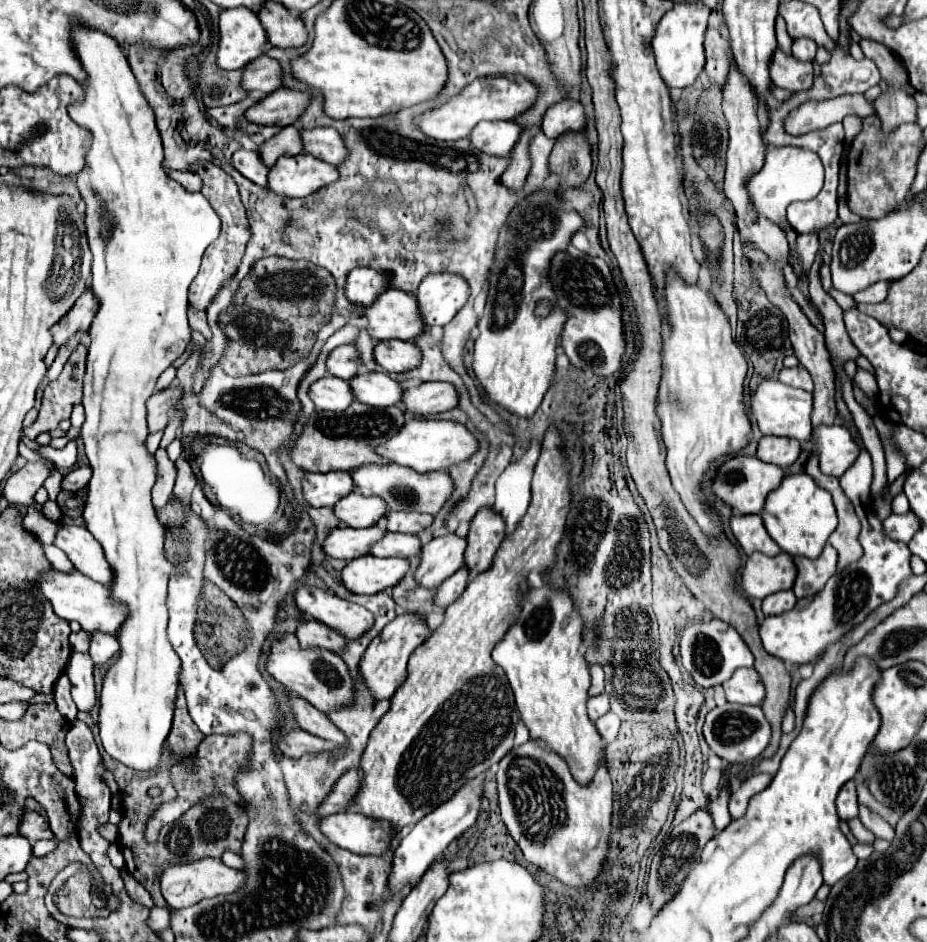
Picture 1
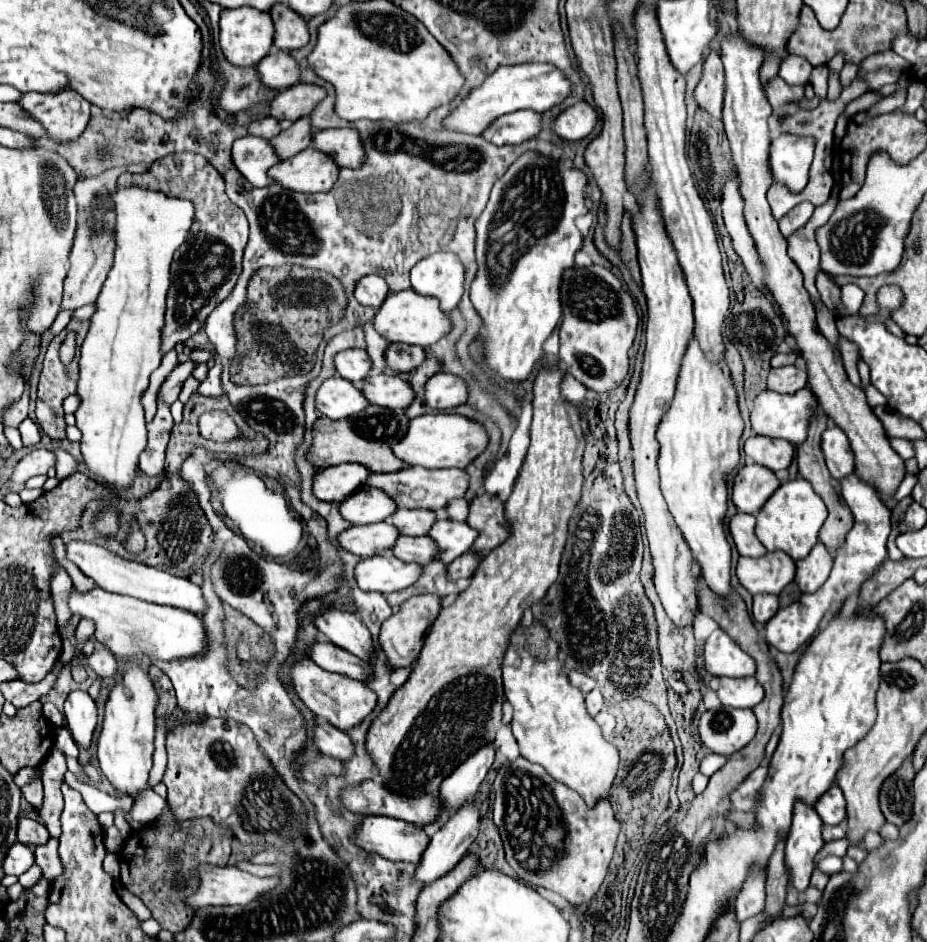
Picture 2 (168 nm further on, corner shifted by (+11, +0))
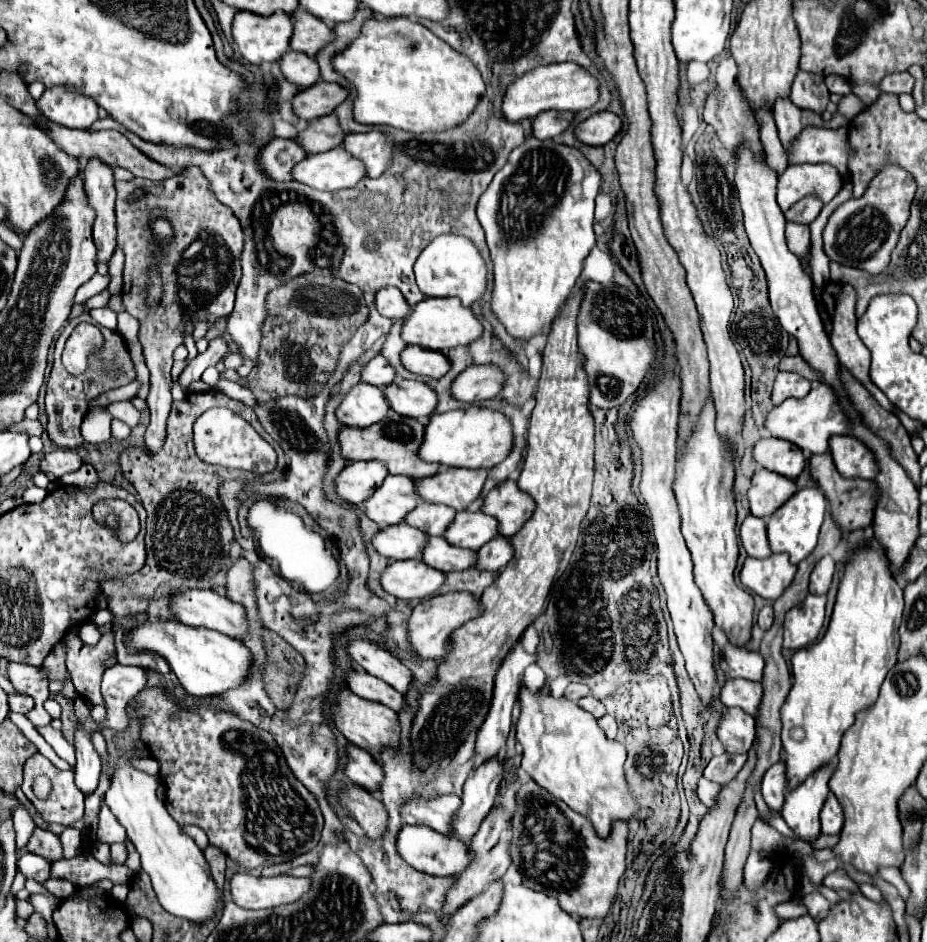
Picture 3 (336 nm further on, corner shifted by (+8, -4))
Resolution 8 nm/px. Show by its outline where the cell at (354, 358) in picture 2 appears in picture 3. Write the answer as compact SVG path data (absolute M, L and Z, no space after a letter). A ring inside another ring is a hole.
M377 355L371 359L363 369L363 381L379 387L387 387L395 379L395 369L389 365L389 361L383 355Z

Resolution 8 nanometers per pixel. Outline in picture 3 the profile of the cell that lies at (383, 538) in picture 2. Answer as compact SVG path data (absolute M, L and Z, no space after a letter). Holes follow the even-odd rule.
M401 523L381 529L375 535L373 545L381 555L391 559L419 559L427 541L429 535L425 535L425 531Z

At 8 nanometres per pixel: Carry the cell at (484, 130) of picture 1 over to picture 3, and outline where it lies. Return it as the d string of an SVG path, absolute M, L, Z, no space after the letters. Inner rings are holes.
M543 111L531 119L531 131L537 139L553 139L573 123L575 115L573 111Z

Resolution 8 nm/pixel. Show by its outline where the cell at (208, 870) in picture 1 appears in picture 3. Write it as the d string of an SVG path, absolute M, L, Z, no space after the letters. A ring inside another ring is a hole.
M235 873L231 879L233 901L243 909L269 909L295 903L309 891L309 877L253 877L249 873Z

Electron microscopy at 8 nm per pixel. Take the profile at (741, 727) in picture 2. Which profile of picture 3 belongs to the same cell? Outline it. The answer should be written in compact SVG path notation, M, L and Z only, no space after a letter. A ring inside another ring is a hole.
M727 709L717 737L727 753L747 753L755 739L755 719L741 709Z

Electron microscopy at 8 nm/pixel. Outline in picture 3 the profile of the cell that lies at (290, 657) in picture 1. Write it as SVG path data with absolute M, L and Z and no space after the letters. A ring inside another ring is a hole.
M343 689L335 701L335 725L337 729L349 739L349 743L367 749L367 753L371 753L373 757L381 755L381 751L385 749L399 749L399 739L401 739L401 727L399 727L399 719L397 713L391 711L389 707L383 707L379 703L361 699L357 695L353 695L353 691Z

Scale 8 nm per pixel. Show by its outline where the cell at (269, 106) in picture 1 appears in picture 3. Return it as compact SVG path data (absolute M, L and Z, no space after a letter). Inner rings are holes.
M315 83L309 89L303 89L299 95L293 99L293 109L299 119L311 121L319 119L323 115L329 115L341 105L349 95L349 89L341 87L339 83Z

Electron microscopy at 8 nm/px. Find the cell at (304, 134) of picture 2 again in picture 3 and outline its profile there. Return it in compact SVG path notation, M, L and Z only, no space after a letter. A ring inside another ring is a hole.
M337 113L319 117L311 121L305 131L299 133L297 141L307 153L323 153L333 147L339 147L345 139L345 131L341 131L337 123Z

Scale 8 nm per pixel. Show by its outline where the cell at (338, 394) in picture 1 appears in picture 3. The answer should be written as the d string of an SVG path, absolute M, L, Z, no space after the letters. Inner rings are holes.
M359 383L341 401L337 409L337 417L345 425L369 427L385 419L389 409L391 409L389 401L385 399L385 393L381 387Z

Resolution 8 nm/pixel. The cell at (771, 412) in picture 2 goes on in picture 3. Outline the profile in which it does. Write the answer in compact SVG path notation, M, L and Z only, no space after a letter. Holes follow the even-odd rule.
M819 383L805 397L801 397L801 399L789 397L781 405L773 407L773 411L769 413L769 417L765 421L765 427L773 437L787 439L787 441L795 443L797 447L801 447L805 453L815 455L815 453L829 451L827 441L831 435L849 435L851 419L845 411L841 399L837 397L835 389L831 389L831 385L827 385L827 383Z

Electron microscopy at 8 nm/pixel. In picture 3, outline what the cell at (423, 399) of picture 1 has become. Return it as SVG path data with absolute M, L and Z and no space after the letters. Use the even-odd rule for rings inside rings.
M471 365L451 385L451 393L459 401L479 403L493 399L505 385L505 373L493 365Z

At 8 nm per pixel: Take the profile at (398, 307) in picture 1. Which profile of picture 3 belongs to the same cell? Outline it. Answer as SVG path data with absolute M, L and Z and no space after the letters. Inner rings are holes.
M427 297L427 299L423 299L417 305L417 309L413 309L409 313L409 317L405 317L405 325L401 331L403 341L415 343L419 347L433 349L433 351L447 351L457 345L469 345L469 343L473 343L473 339L479 339L481 333L483 333L481 321L469 307L463 307L457 297L451 297L451 299Z

